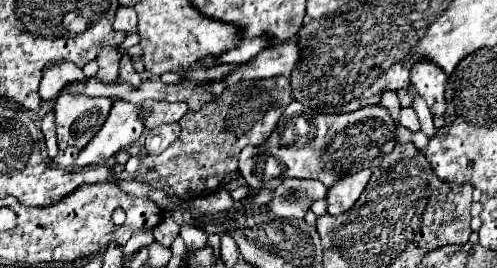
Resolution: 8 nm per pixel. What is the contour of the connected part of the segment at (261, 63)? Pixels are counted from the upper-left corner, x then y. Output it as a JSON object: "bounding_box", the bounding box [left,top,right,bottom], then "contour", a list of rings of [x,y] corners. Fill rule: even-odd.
{"bounding_box":[224,42,300,86],"contour":[[[296,42],[274,44],[270,48],[264,48],[252,62],[248,62],[248,66],[244,64],[240,70],[224,76],[224,80],[230,86],[240,80],[278,78],[278,76],[290,78],[298,62],[300,62],[300,46]]]}

